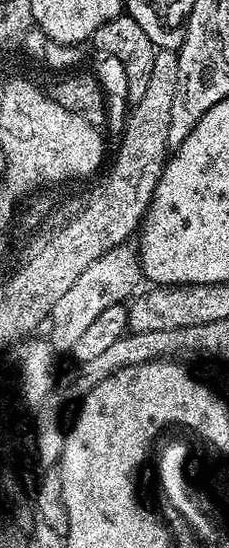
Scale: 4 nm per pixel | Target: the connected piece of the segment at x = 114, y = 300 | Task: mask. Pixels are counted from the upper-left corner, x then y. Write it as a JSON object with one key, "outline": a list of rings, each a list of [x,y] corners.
{"outline":[[[124,241],[98,257],[57,301],[58,323],[48,334],[48,341],[53,349],[58,352],[73,351],[76,340],[87,331],[88,326],[109,306],[122,304],[131,299],[139,291],[138,286],[143,280],[142,262],[139,260],[135,241]]]}

